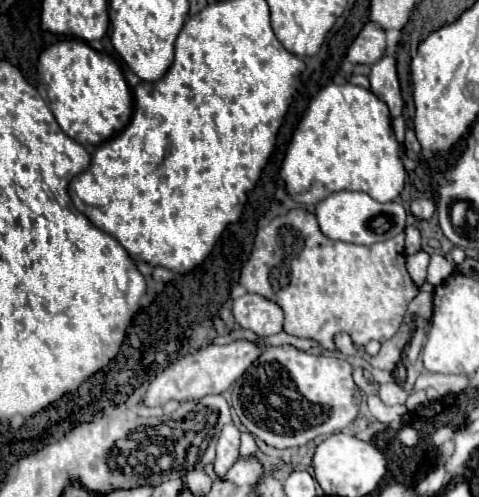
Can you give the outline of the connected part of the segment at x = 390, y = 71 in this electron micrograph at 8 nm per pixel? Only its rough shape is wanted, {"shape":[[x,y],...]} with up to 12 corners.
{"shape":[[384,56],[372,66],[370,90],[388,104],[402,112],[396,60]]}

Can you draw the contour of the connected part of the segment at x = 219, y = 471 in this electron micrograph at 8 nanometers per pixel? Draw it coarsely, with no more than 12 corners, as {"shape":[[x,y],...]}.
{"shape":[[222,428],[212,462],[216,478],[240,458],[240,430]]}

